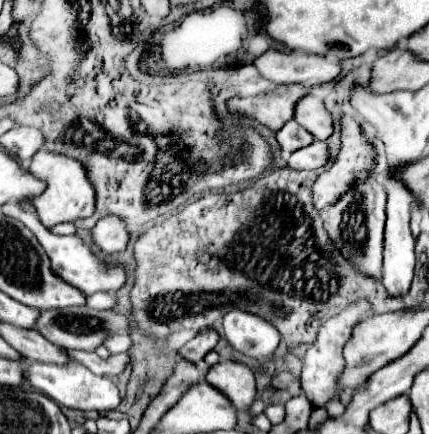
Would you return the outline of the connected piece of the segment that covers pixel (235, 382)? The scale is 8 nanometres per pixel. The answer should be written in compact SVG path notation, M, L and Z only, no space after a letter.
M232 360L218 362L208 370L206 380L218 390L222 390L236 410L250 414L250 406L256 398L256 382L248 366L236 364Z

